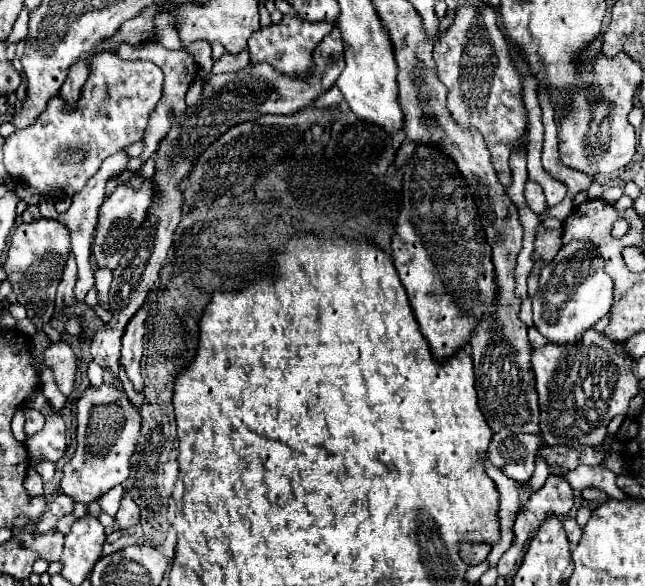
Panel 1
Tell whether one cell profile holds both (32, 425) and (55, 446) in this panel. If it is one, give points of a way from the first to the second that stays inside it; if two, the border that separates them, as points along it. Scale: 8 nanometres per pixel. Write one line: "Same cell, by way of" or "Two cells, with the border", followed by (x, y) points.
Two cells, with the border (25, 407), (39, 410), (41, 413), (43, 413), (46, 419), (45, 426), (41, 429), (41, 431), (35, 433), (35, 435), (28, 438)

